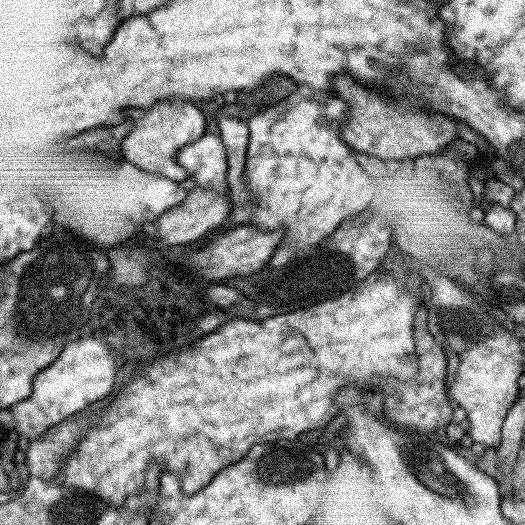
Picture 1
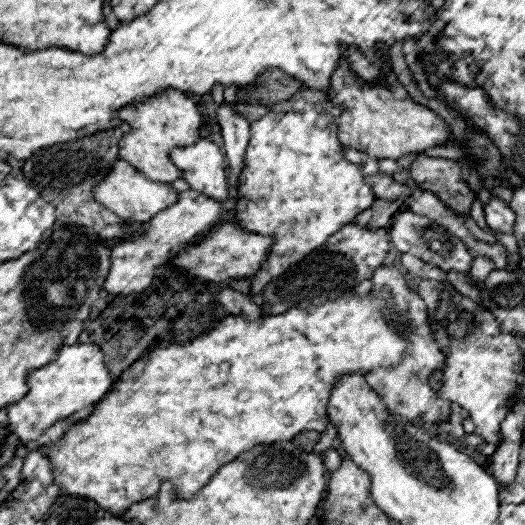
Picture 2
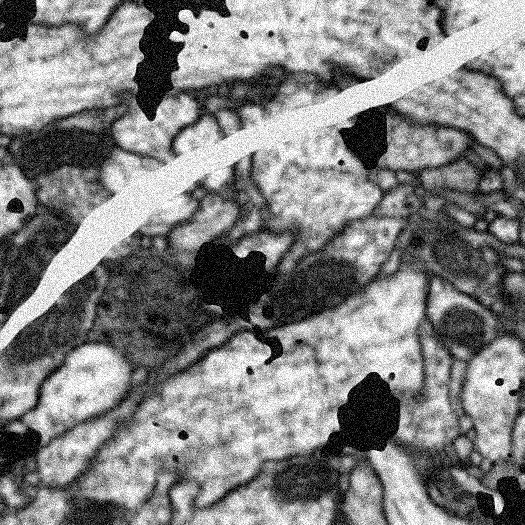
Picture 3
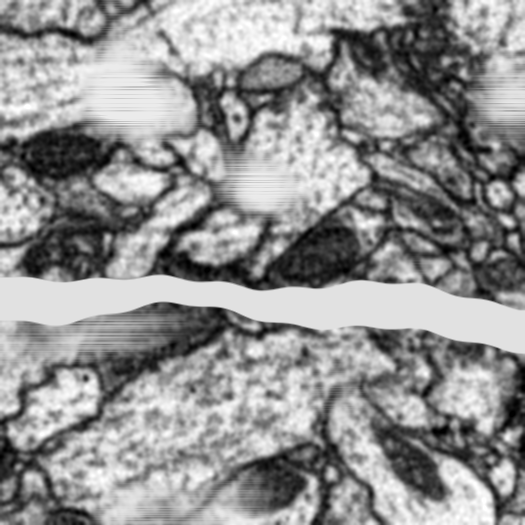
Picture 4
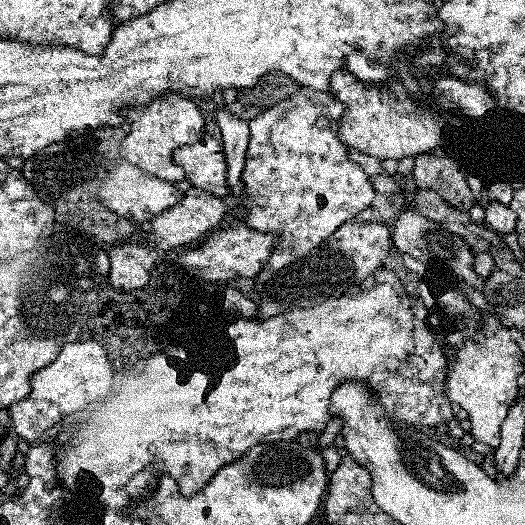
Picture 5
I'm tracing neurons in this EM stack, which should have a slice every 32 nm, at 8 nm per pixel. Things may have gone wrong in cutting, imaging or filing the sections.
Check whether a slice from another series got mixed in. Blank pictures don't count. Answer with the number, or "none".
none

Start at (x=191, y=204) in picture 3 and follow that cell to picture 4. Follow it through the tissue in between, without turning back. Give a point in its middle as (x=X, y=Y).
(x=123, y=178)

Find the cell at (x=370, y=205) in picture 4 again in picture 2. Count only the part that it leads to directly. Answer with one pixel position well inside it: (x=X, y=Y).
(x=380, y=214)

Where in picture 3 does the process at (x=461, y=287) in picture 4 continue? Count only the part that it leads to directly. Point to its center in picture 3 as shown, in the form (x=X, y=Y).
(x=491, y=396)

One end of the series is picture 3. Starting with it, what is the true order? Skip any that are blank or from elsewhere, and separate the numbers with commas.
3, 1, 5, 2, 4

